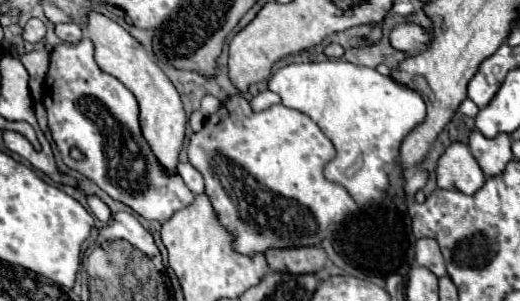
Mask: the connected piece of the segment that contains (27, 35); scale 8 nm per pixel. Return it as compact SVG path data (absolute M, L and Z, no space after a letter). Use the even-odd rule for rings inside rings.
M28 19L26 27L24 27L24 33L22 33L24 41L28 41L28 43L38 43L38 41L44 39L44 35L46 35L44 23L42 23L40 19Z

